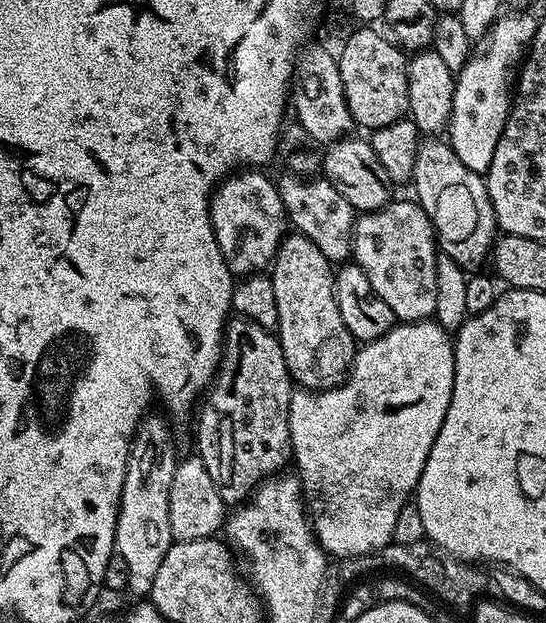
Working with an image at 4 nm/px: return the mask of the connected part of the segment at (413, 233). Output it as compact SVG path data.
M392 199L381 210L362 213L355 222L353 260L365 270L369 286L393 310L396 321L434 317L437 306L437 251L434 226L414 199Z

